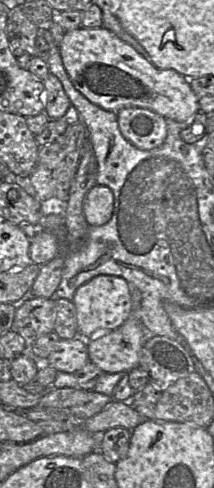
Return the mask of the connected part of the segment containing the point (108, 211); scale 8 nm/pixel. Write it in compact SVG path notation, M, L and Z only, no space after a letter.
M104 185L94 186L86 195L83 203L83 213L90 226L106 224L114 210L114 195L112 190Z

